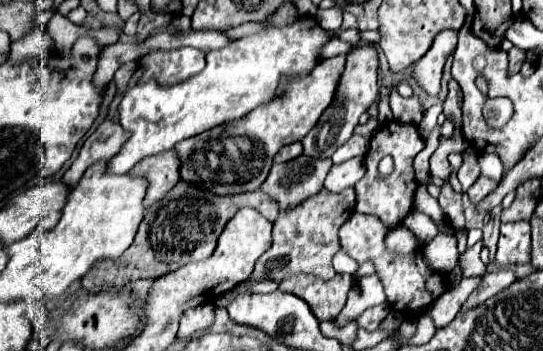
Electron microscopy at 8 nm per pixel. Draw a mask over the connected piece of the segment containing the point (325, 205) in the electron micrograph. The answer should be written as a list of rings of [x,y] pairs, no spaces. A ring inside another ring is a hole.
[[[325,188],[289,210],[287,214],[279,214],[273,224],[273,244],[271,248],[257,260],[255,270],[249,280],[275,280],[281,282],[291,276],[317,276],[317,278],[335,278],[335,268],[331,264],[333,256],[339,252],[339,228],[355,210],[355,194],[353,190],[345,190],[341,194],[327,192]]]

